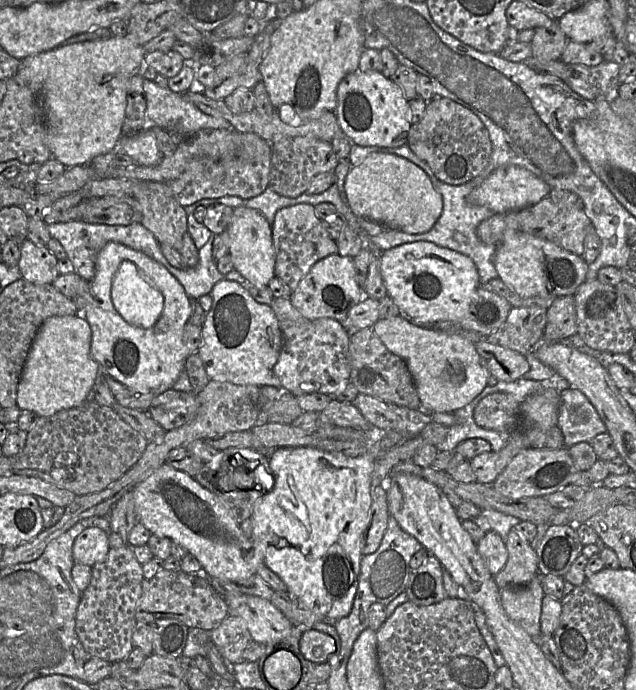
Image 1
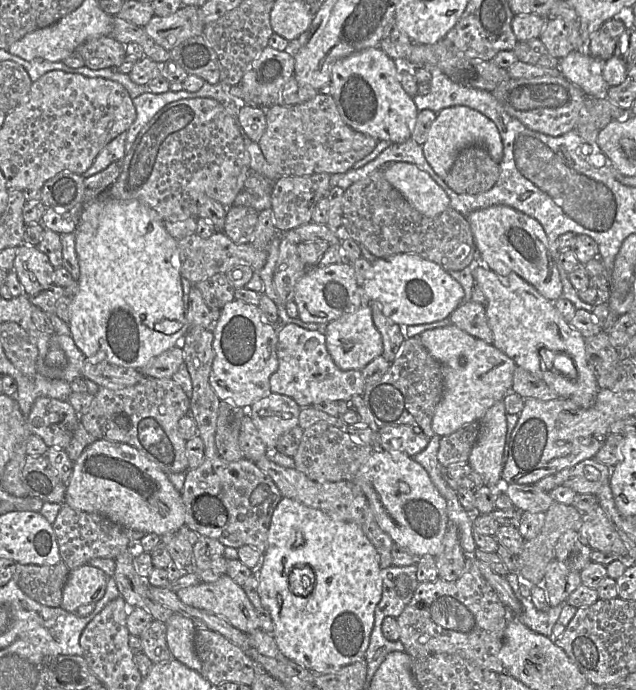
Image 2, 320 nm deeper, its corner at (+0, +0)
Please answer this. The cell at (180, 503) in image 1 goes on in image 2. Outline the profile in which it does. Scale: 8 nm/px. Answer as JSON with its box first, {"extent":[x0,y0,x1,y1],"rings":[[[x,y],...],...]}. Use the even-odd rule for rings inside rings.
{"extent":[64,440,185,536],"rings":[[[95,440],[81,453],[74,462],[64,503],[88,513],[100,514],[128,531],[141,531],[163,536],[185,525],[182,494],[175,489],[168,475],[136,448],[121,442]]]}

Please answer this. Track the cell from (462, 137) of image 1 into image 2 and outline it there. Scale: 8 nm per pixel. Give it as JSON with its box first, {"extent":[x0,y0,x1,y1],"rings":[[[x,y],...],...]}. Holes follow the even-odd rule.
{"extent":[444,145,500,195],"rings":[[[479,145],[462,149],[444,182],[457,194],[475,195],[490,190],[499,179],[500,168]]]}

